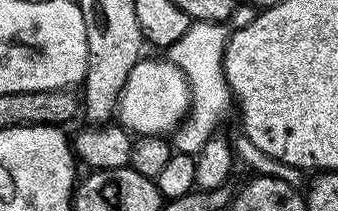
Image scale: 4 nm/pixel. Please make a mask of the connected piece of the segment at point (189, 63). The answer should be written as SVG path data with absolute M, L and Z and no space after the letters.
M192 22L191 28L169 48L169 58L183 71L187 84L191 87L191 109L187 118L174 132L173 143L180 152L196 156L199 150L213 137L219 127L223 114L232 110L233 96L227 85L227 78L223 72L223 50L227 47L229 27L226 22L201 23Z

